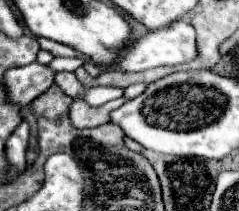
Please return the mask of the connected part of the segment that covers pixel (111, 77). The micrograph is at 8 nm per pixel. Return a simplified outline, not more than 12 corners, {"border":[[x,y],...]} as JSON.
{"border":[[84,68],[76,76],[84,86],[118,86],[142,82],[142,72],[114,68],[90,76]]}

